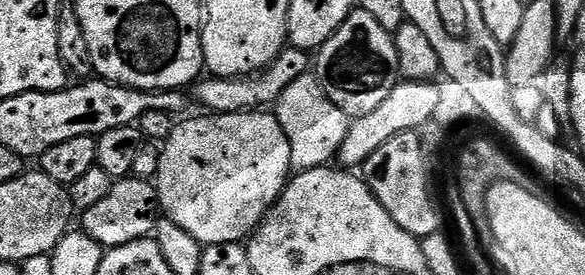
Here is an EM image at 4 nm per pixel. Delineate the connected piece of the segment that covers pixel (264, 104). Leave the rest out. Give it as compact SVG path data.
M290 45L284 46L273 62L263 71L253 75L244 75L241 79L216 79L203 77L194 84L195 99L203 106L204 112L213 115L237 115L240 111L274 108L275 102L297 81L297 77L305 77L312 70L313 59L310 54Z

